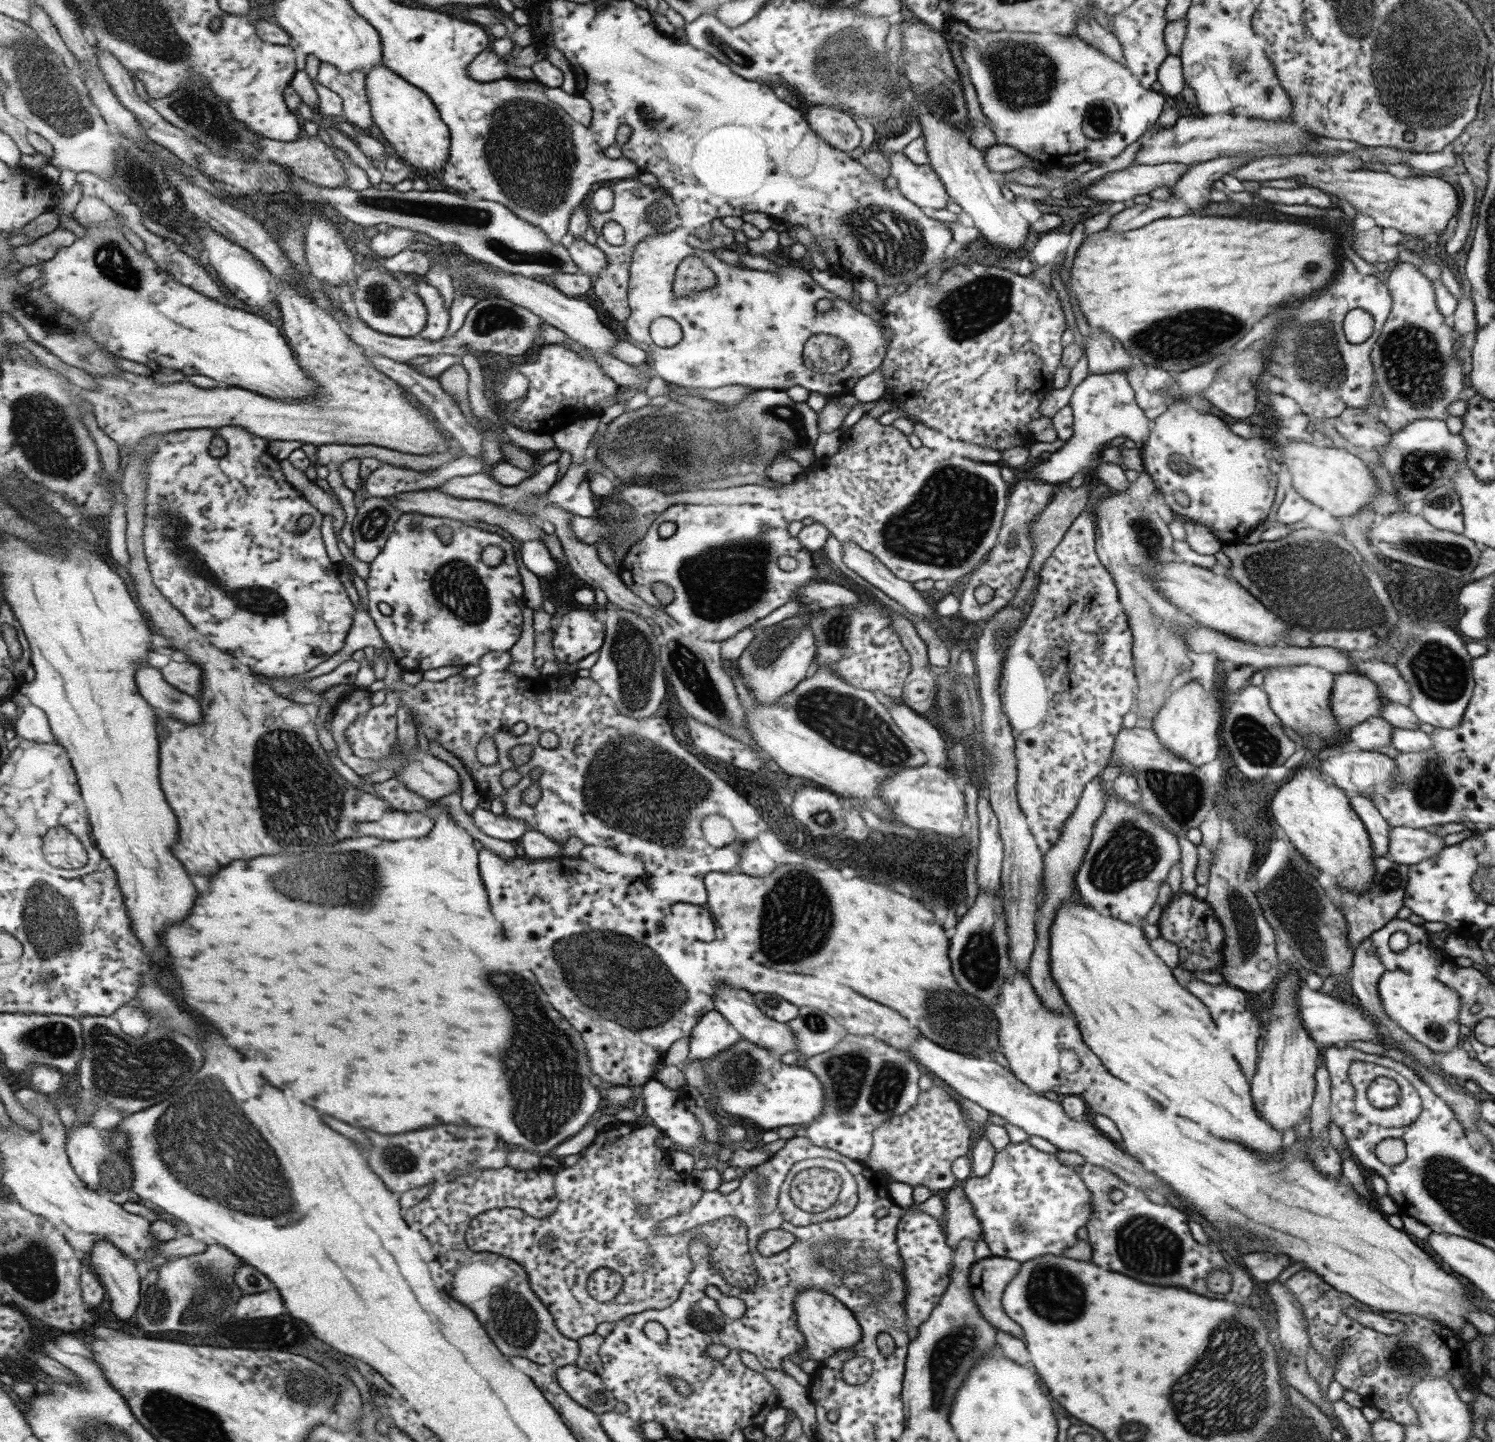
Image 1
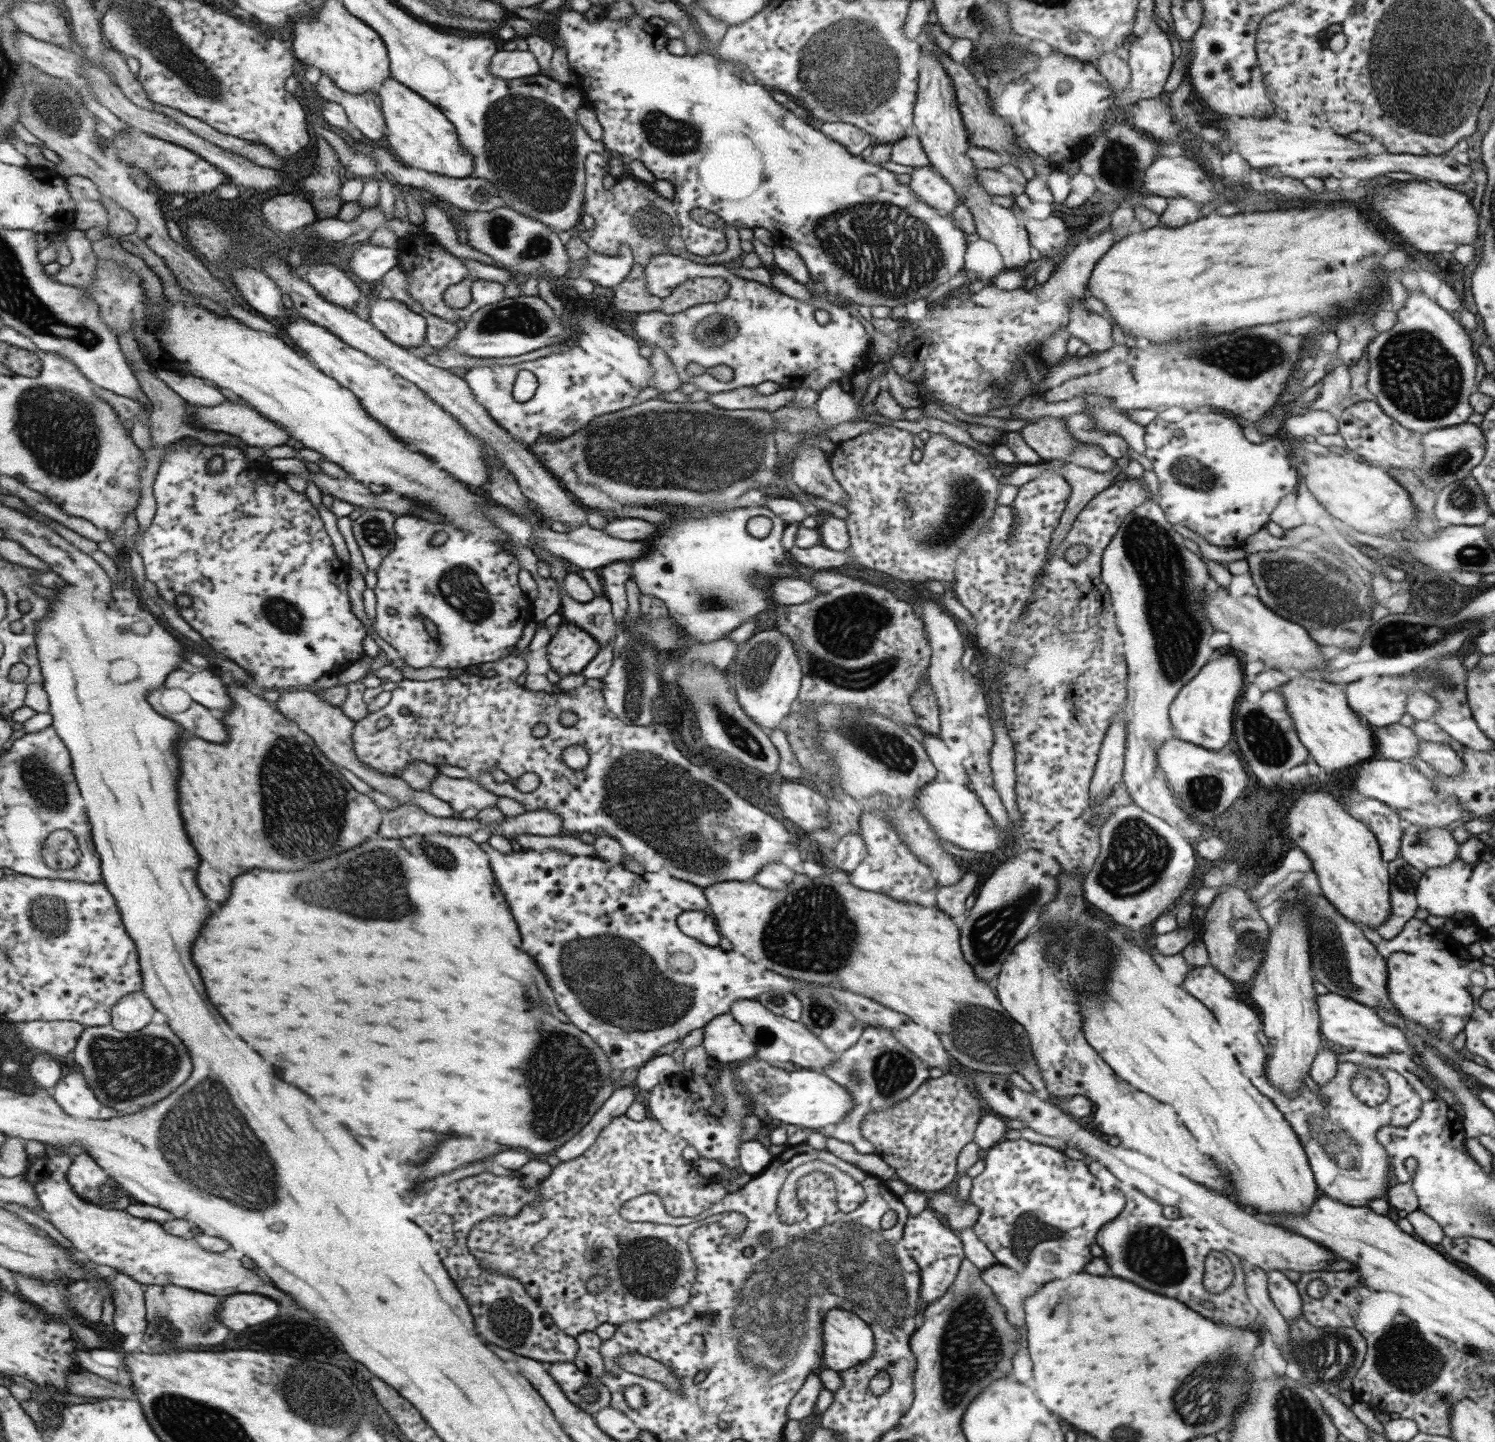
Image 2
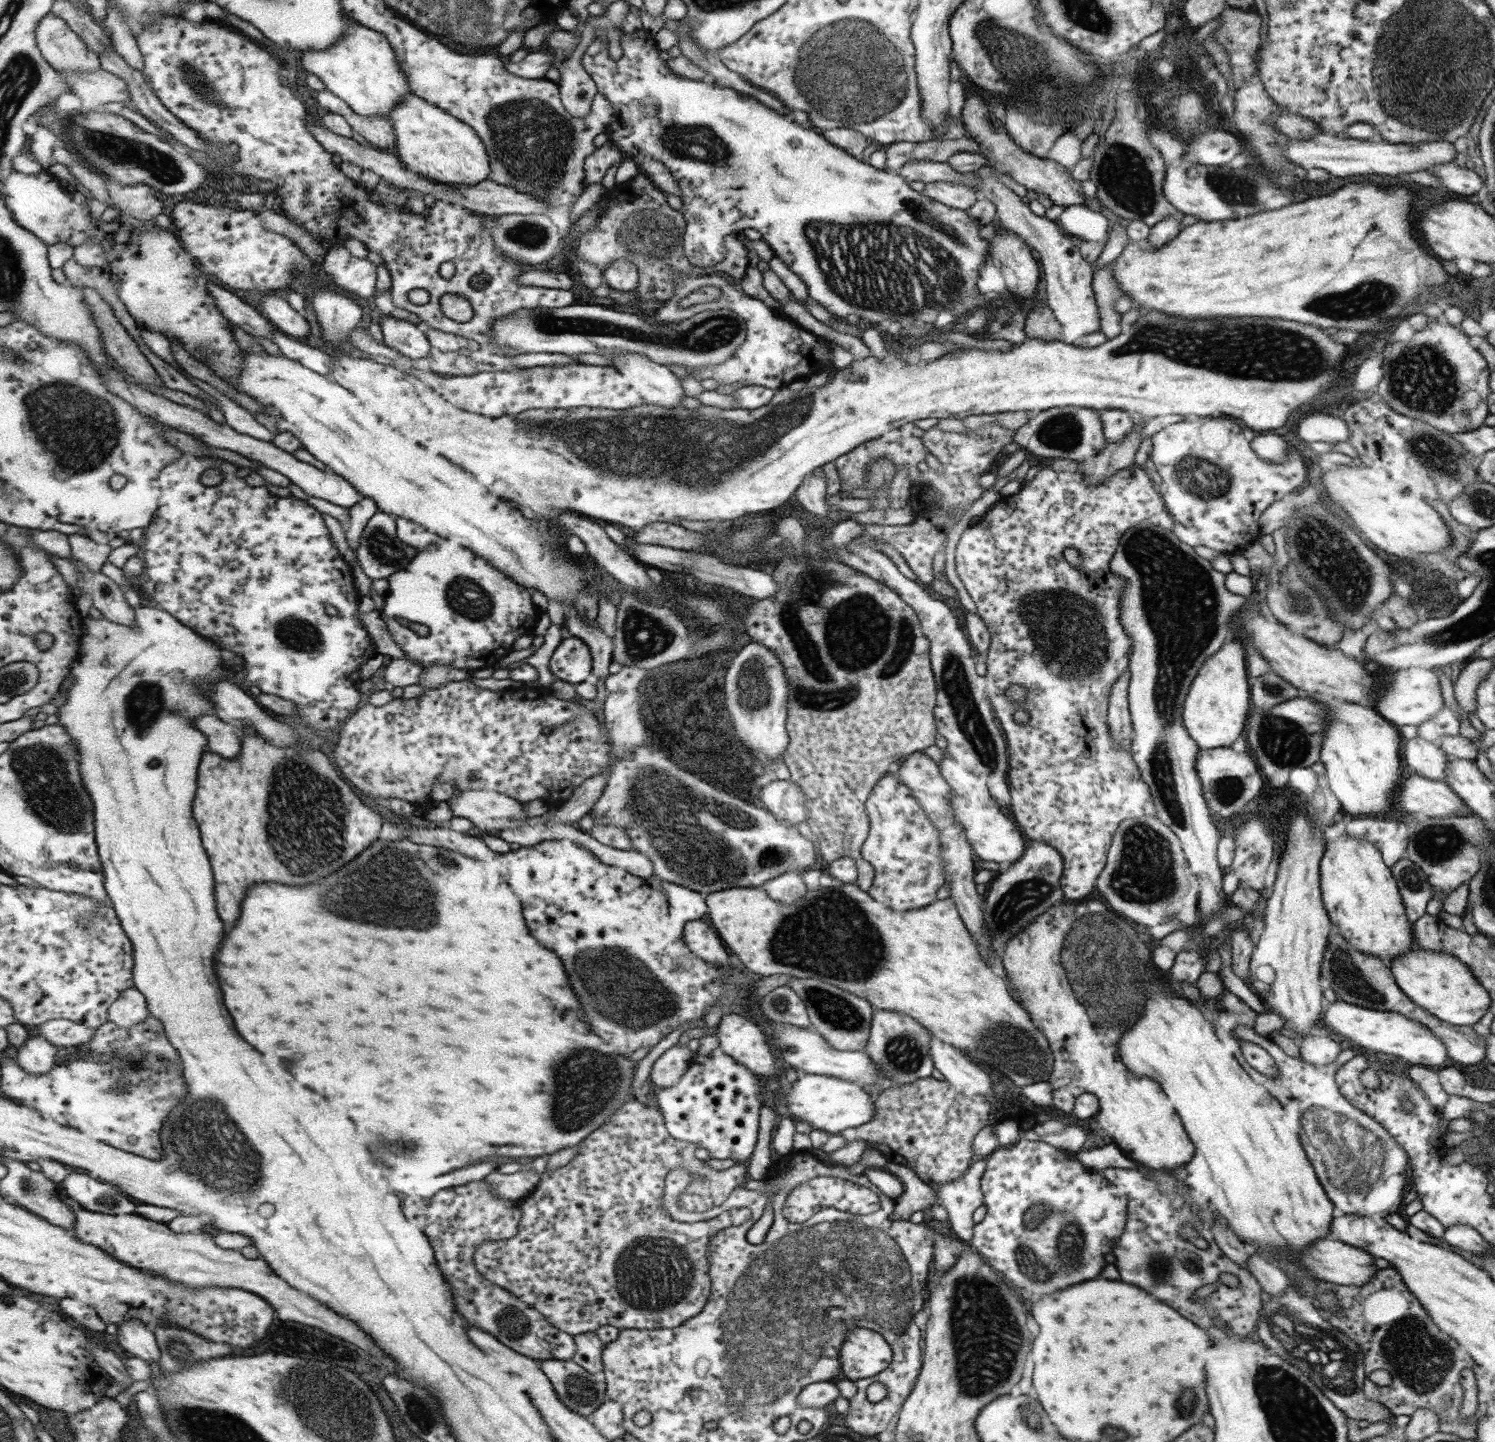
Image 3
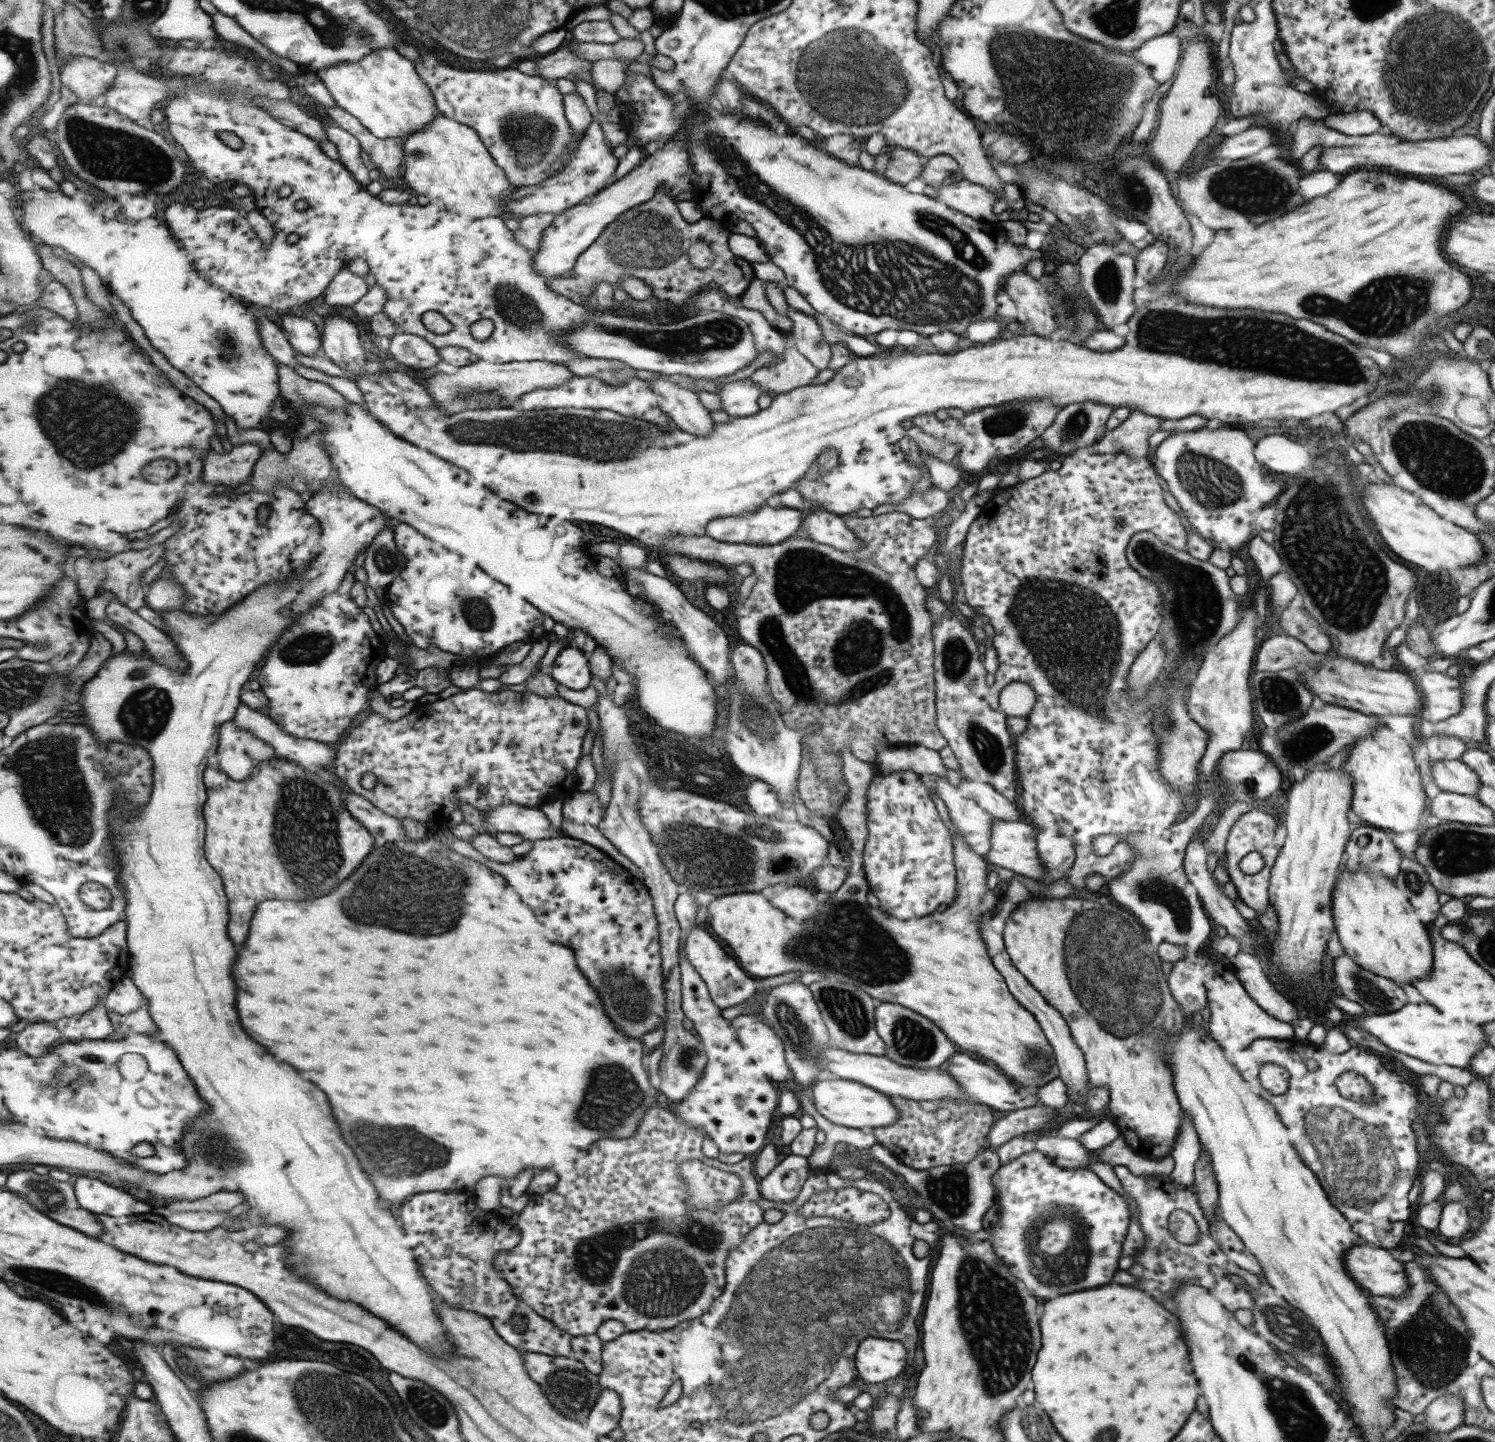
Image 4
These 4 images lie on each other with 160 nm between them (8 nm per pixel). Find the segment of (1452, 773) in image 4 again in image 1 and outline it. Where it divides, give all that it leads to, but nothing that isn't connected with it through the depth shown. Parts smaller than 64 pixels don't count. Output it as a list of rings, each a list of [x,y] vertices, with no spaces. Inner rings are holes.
[[[1380,716],[1367,717],[1347,730],[1347,742],[1357,749],[1375,751],[1377,746],[1390,744],[1392,728],[1393,726]]]

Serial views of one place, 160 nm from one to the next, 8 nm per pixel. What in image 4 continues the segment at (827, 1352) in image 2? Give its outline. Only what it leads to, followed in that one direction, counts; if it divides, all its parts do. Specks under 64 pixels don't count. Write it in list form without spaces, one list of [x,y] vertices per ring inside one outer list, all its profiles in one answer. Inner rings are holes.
[[[865,1337],[854,1354],[854,1370],[863,1382],[878,1383],[902,1373],[906,1363],[900,1341]]]

